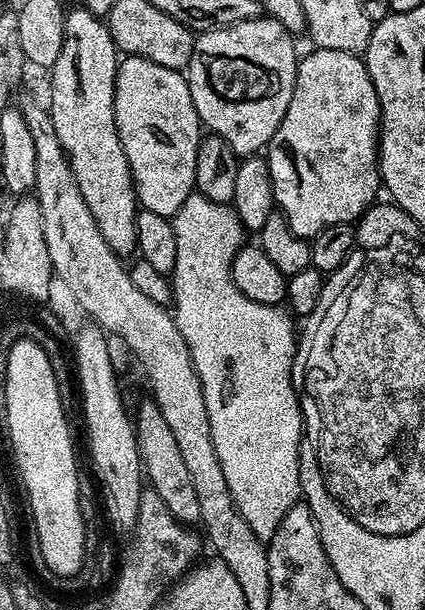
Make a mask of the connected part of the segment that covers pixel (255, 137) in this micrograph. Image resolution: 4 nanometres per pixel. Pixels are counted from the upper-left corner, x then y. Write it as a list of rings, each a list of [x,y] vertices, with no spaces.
[[[260,17],[251,23],[240,24],[240,27],[232,28],[231,31],[215,30],[215,35],[207,35],[206,38],[199,35],[196,38],[191,60],[187,62],[185,68],[189,93],[193,97],[193,105],[197,109],[200,124],[210,134],[229,141],[229,149],[233,149],[235,155],[240,157],[258,156],[270,143],[273,133],[277,133],[277,125],[281,125],[281,117],[285,117],[285,109],[289,109],[289,101],[293,97],[293,89],[295,88],[295,68],[297,66],[295,43],[296,40],[287,32],[285,25],[281,25],[276,19],[270,17]]]

